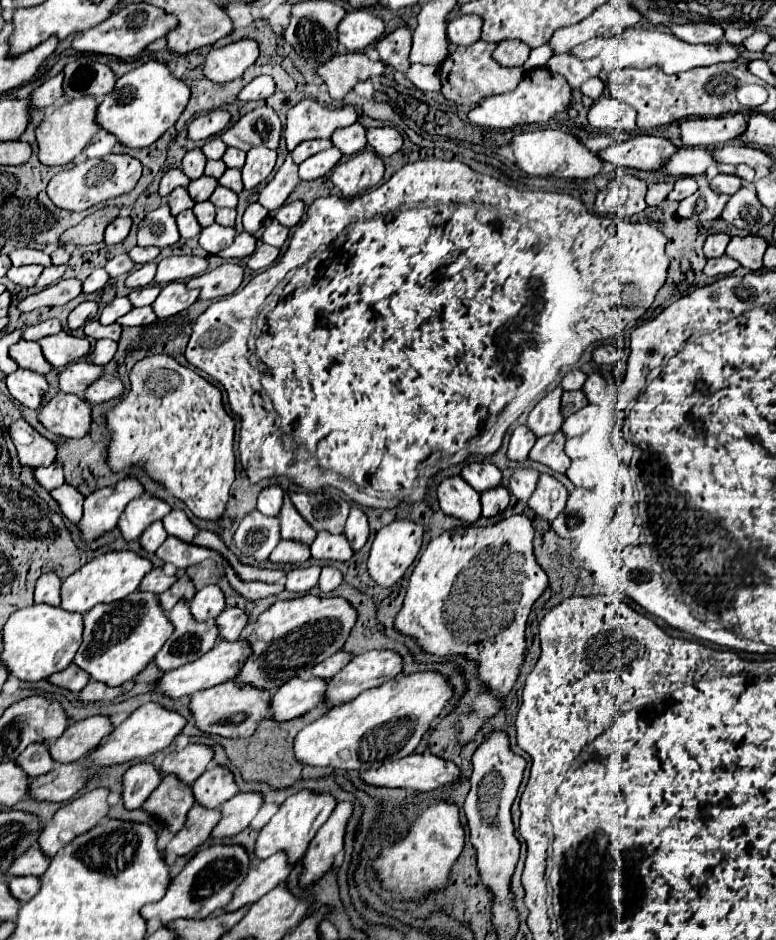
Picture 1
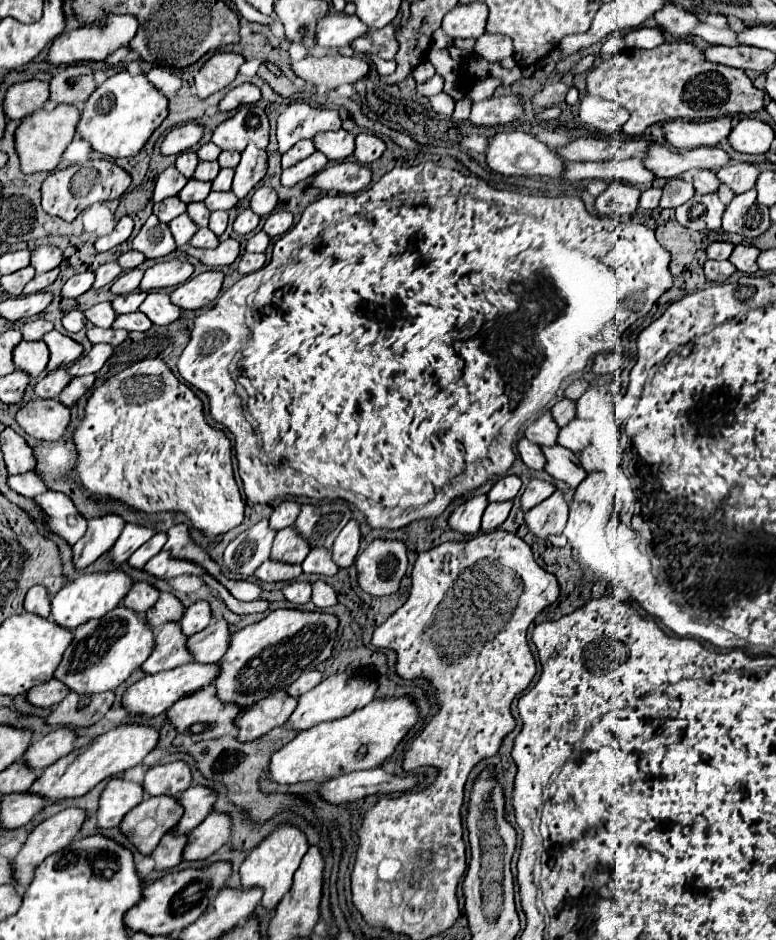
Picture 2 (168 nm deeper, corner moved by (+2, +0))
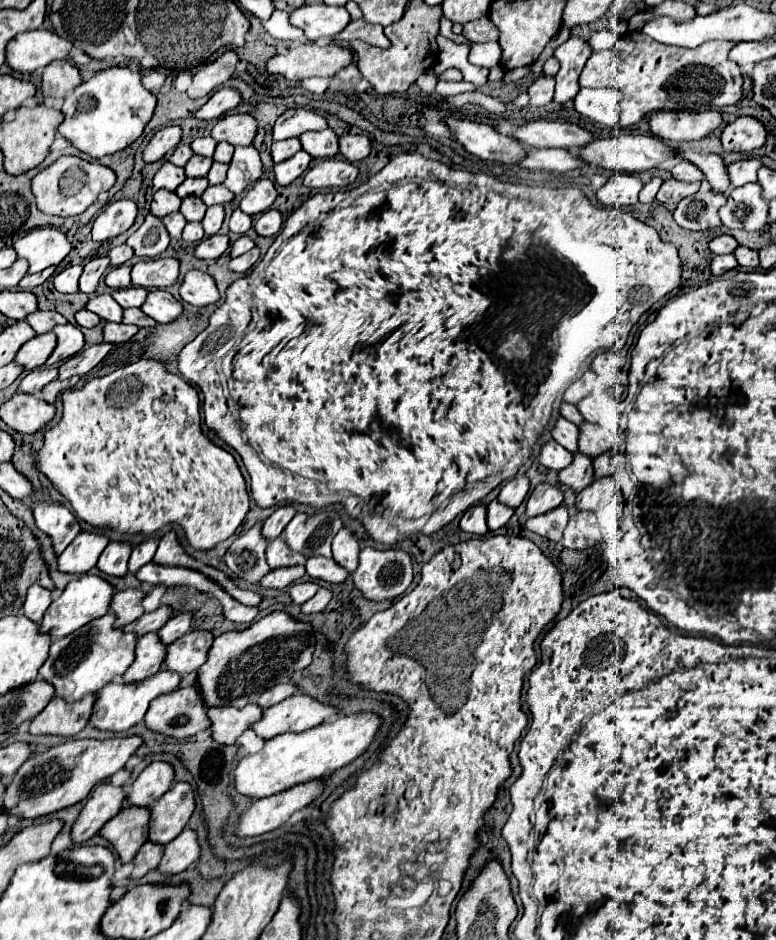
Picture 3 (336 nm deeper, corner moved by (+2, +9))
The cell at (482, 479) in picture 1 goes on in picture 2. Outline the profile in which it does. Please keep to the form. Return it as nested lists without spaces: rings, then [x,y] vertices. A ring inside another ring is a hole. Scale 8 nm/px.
[[[504,476],[504,478],[500,478],[500,480],[492,486],[492,490],[490,490],[490,494],[488,494],[488,500],[490,500],[490,502],[514,500],[516,494],[520,492],[520,488],[522,488],[522,480],[520,480],[518,476]]]

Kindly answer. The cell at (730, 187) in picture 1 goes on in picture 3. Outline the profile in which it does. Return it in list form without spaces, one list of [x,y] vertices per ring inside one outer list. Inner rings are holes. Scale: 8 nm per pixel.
[[[680,161],[672,171],[672,177],[678,181],[686,181],[686,183],[694,183],[694,181],[704,181],[706,177],[702,177],[702,171],[698,171],[698,167],[694,167],[694,163],[686,163]]]

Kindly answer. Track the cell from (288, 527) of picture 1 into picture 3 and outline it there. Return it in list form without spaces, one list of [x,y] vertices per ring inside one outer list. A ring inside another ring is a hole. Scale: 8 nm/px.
[[[276,537],[274,541],[268,543],[266,549],[266,559],[270,567],[288,567],[288,565],[304,565],[306,557],[298,555],[296,551],[290,551],[290,547],[286,547],[286,541],[282,537]]]

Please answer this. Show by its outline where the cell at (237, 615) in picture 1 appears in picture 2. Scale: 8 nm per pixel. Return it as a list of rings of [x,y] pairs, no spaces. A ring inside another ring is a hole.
[[[216,620],[202,632],[190,636],[186,642],[186,650],[192,654],[194,662],[216,664],[226,654],[228,642],[230,642],[228,624],[224,620]]]

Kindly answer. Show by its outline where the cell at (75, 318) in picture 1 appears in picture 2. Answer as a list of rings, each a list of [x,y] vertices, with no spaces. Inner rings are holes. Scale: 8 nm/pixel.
[[[72,310],[62,318],[62,324],[68,332],[80,332],[86,328],[86,316],[80,310]]]

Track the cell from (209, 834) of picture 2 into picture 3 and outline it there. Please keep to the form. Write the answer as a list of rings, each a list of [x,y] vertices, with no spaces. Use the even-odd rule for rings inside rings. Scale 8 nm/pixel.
[[[190,827],[182,831],[174,841],[166,843],[164,847],[164,857],[158,865],[160,871],[164,873],[182,873],[188,869],[202,853],[202,847],[198,843],[198,833]]]

